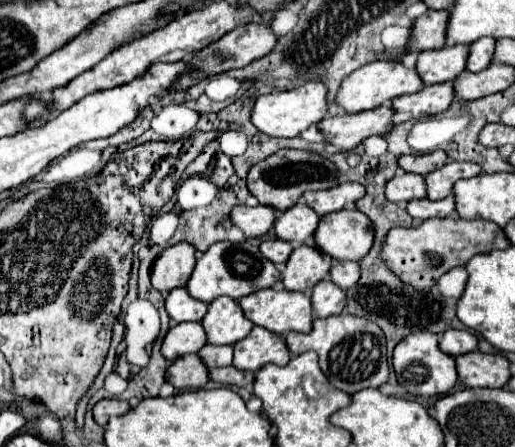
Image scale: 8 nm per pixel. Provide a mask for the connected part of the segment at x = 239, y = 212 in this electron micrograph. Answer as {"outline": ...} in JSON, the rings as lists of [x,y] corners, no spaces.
{"outline":[[[237,205],[231,209],[231,223],[239,227],[247,239],[265,235],[273,227],[275,217],[277,211],[271,211],[271,207],[263,207],[263,205],[255,205],[255,207]]]}

